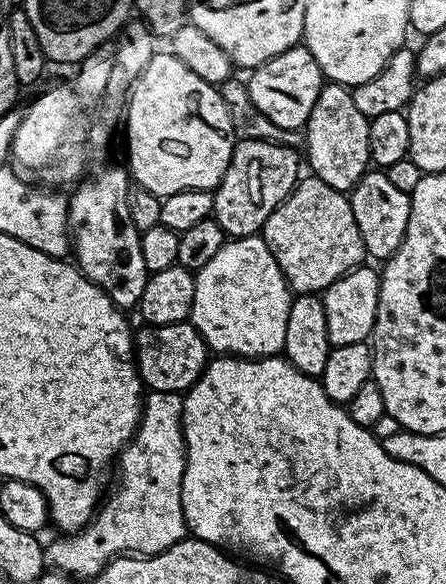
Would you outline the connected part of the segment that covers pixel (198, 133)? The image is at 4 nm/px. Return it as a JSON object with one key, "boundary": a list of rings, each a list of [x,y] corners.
{"boundary":[[[171,53],[153,54],[150,65],[146,65],[146,69],[142,73],[142,77],[136,82],[136,86],[130,92],[130,98],[126,104],[126,119],[128,115],[128,159],[130,164],[130,175],[134,180],[135,186],[149,191],[151,195],[166,196],[170,193],[182,193],[182,189],[202,189],[203,191],[212,191],[222,181],[222,177],[226,173],[226,169],[230,165],[230,157],[232,156],[232,148],[234,146],[233,136],[230,134],[232,130],[232,122],[230,121],[230,113],[226,109],[226,105],[222,101],[219,90],[213,84],[202,81],[202,77],[198,77],[198,73],[190,73],[190,69],[186,69],[186,65],[182,65],[182,61],[178,61],[178,57]]]}

